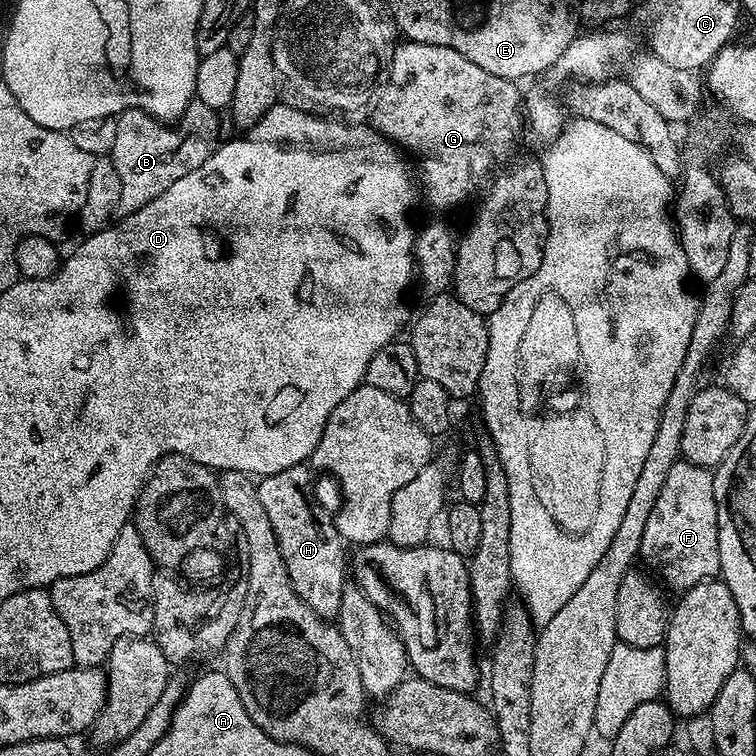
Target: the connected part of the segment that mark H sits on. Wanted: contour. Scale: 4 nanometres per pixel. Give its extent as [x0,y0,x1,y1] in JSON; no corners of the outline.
[256,463,346,618]

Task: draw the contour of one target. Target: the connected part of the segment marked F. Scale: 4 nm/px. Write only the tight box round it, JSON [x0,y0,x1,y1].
[639,458,720,594]

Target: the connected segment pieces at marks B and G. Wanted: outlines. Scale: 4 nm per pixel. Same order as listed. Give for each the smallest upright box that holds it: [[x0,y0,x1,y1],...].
[[110,98,222,214],[371,42,525,208]]

